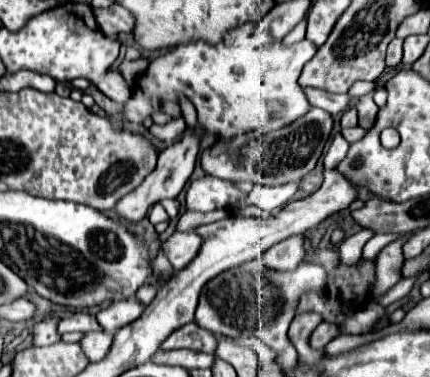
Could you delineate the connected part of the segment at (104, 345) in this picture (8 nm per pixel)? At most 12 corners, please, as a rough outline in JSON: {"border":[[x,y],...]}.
{"border":[[86,333],[80,345],[90,361],[102,361],[114,339],[110,333]]}

